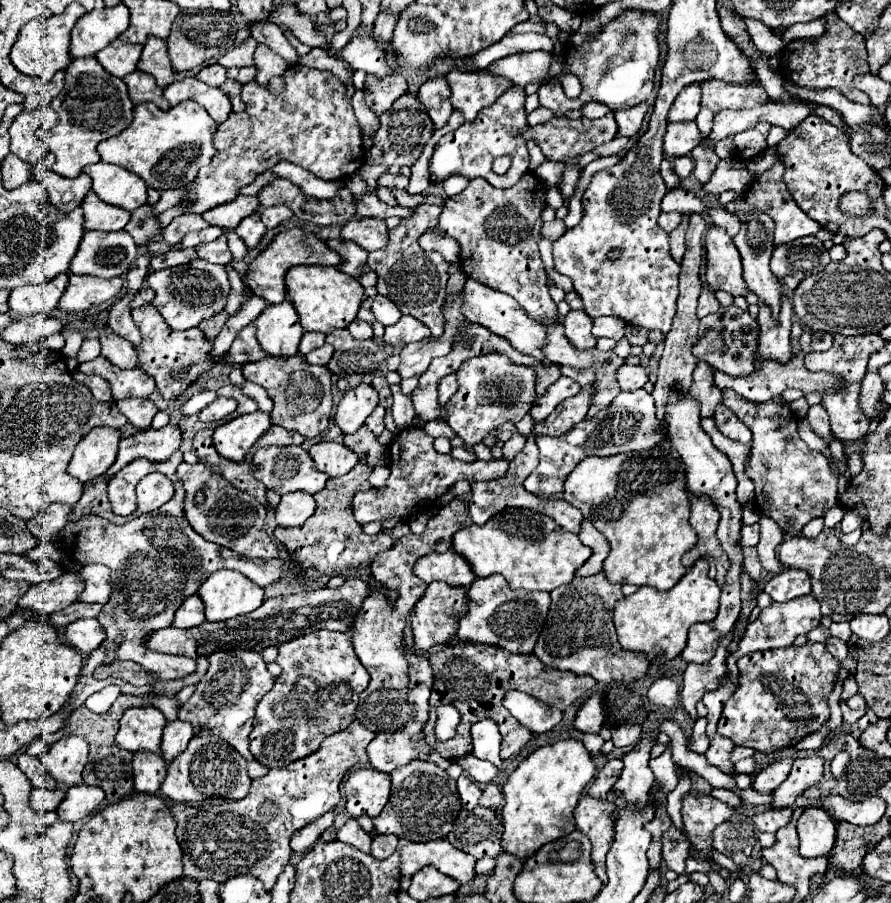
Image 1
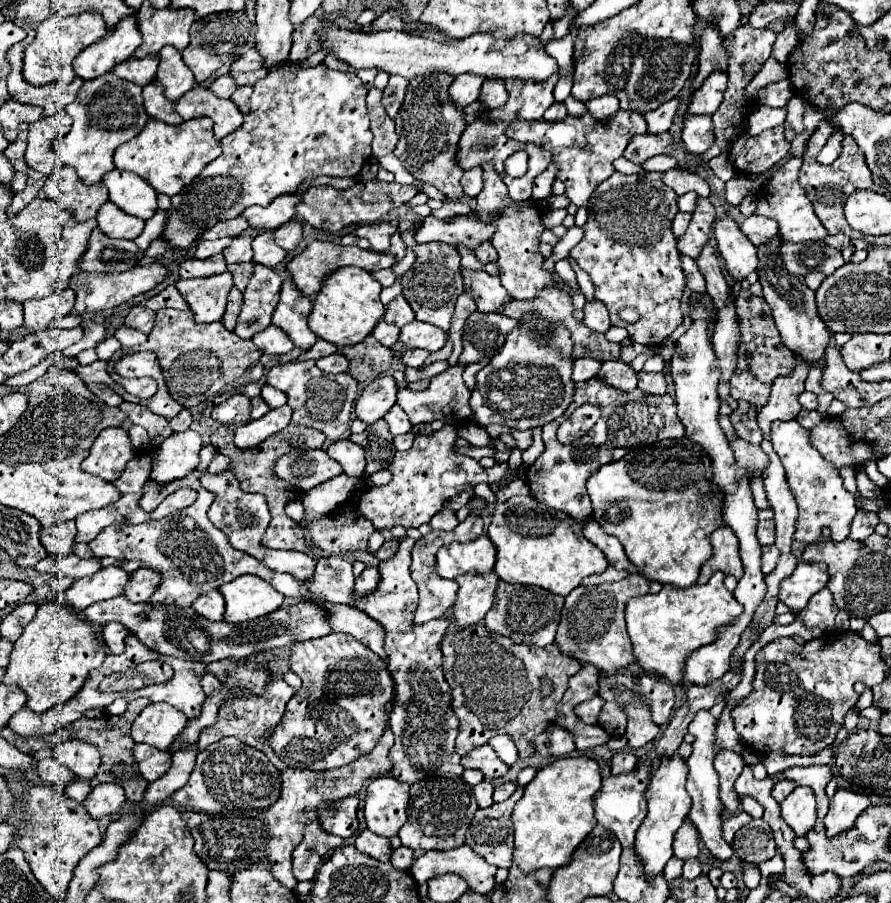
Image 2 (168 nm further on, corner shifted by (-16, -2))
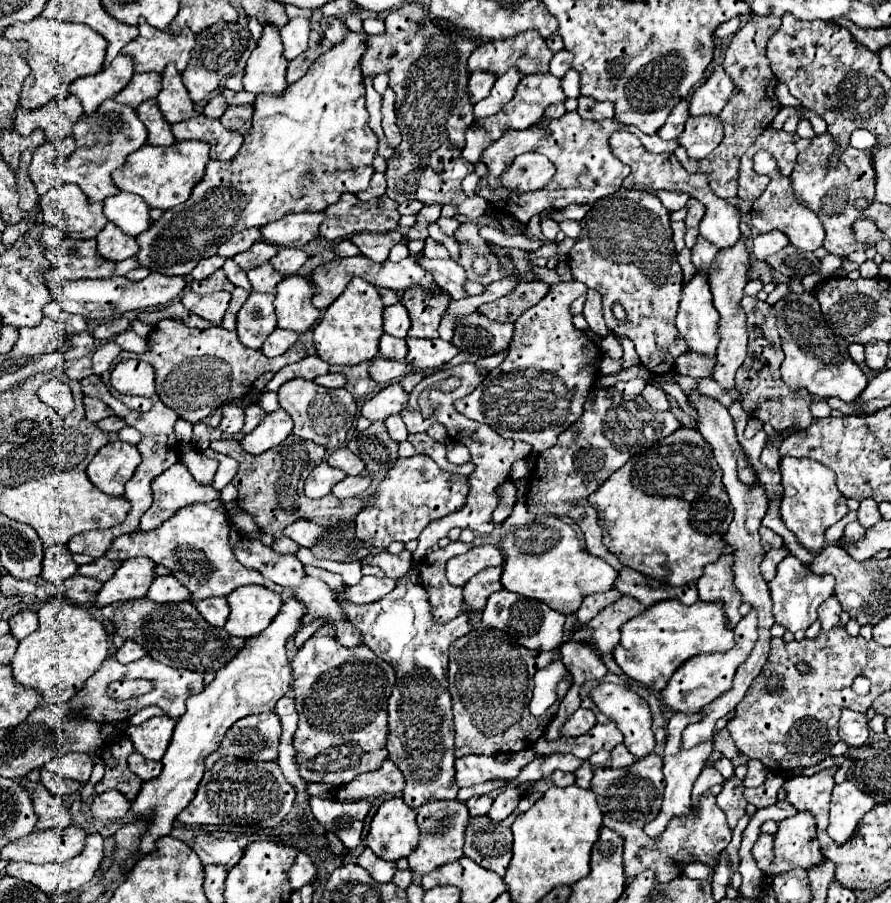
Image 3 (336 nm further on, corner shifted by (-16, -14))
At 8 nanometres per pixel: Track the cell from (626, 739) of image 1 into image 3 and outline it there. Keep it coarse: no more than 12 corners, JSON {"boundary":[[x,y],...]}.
{"boundary":[[626,686],[590,690],[602,714],[616,720],[634,758],[656,746],[646,700]]}

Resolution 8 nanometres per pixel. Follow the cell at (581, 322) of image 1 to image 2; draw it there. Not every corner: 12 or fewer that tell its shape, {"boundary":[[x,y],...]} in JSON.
{"boundary":[[598,300],[586,302],[584,324],[608,332],[610,316]]}

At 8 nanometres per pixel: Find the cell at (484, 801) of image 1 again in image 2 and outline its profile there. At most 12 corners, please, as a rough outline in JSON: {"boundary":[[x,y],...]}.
{"boundary":[[512,782],[494,790],[494,802],[508,800],[516,786]]}

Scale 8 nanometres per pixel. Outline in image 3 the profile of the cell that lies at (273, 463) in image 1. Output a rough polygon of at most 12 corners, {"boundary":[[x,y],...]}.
{"boundary":[[322,462],[304,484],[308,498],[330,494],[346,478],[340,468]]}

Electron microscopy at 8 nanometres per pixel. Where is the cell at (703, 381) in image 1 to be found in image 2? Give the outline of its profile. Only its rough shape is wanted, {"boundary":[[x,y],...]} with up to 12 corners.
{"boundary":[[718,310],[712,348],[720,362],[720,400],[730,398],[730,376],[736,370],[740,342],[738,316]]}

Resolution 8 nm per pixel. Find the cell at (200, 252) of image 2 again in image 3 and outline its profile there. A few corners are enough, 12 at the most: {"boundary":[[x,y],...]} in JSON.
{"boundary":[[218,256],[200,260],[192,272],[194,280],[204,280],[222,268],[226,258]]}

